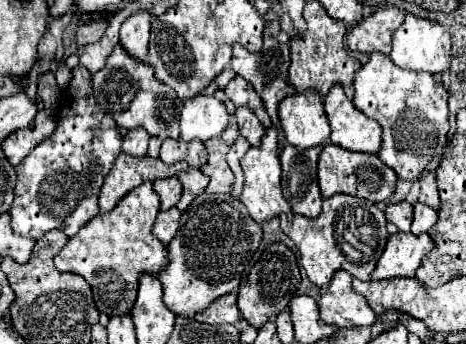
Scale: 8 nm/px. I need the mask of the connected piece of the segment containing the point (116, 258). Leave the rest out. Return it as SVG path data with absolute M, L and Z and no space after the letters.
M146 182L126 194L112 212L92 218L54 258L54 264L60 272L78 274L90 284L96 308L108 318L130 314L138 294L140 274L156 276L168 264L166 246L152 234L158 212L158 194L154 192L152 184Z

